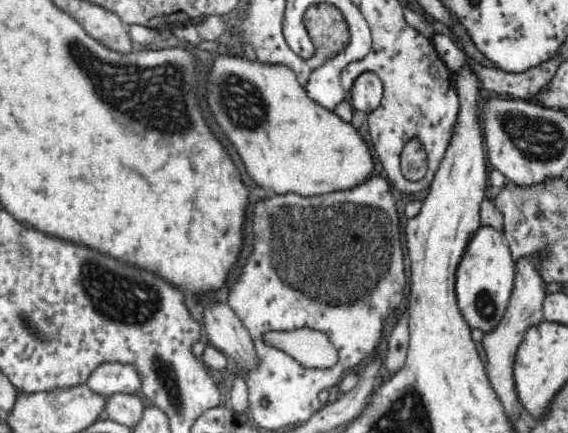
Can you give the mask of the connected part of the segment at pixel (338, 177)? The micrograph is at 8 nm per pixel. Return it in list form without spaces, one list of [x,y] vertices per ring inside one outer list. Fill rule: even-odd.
[[[214,55],[212,63],[208,67],[208,83],[204,83],[204,99],[208,103],[208,109],[214,117],[214,123],[224,131],[226,139],[234,145],[240,161],[244,163],[246,171],[255,183],[262,185],[271,195],[286,195],[289,193],[296,193],[300,196],[320,195],[323,193],[330,193],[331,191],[338,191],[341,189],[350,189],[362,183],[366,178],[373,176],[374,173],[374,157],[372,150],[368,148],[366,141],[362,138],[356,128],[351,123],[342,121],[334,112],[326,109],[316,103],[310,96],[307,95],[305,86],[303,86],[296,77],[296,74],[288,66],[282,64],[268,64],[258,60],[250,61],[246,56],[232,55]]]

